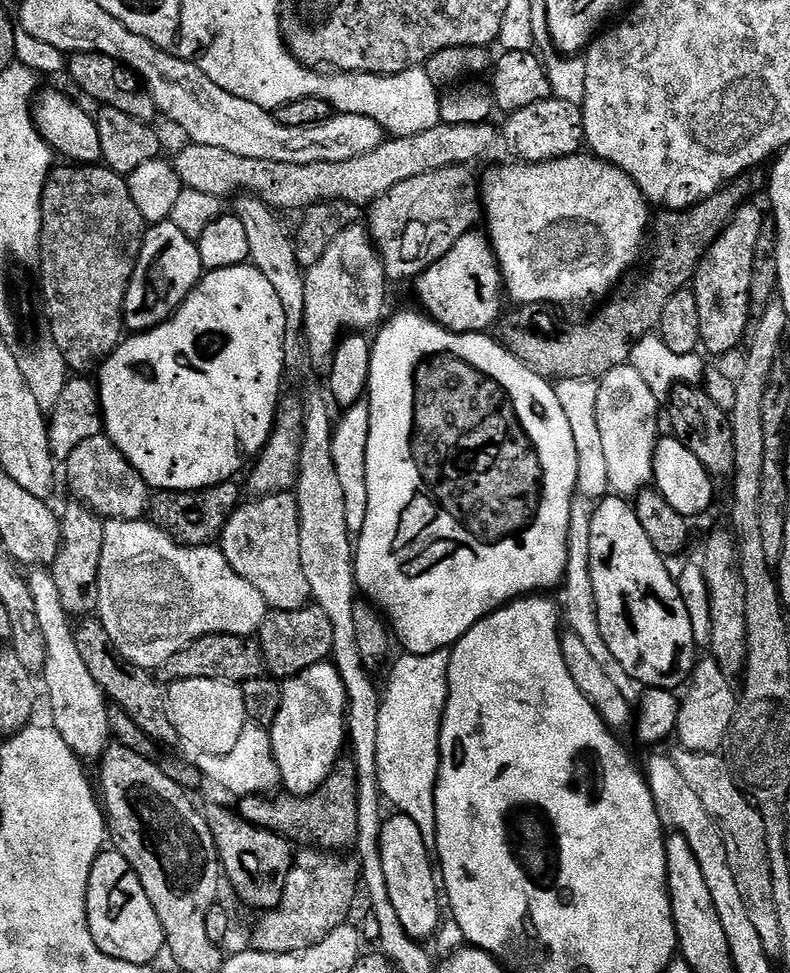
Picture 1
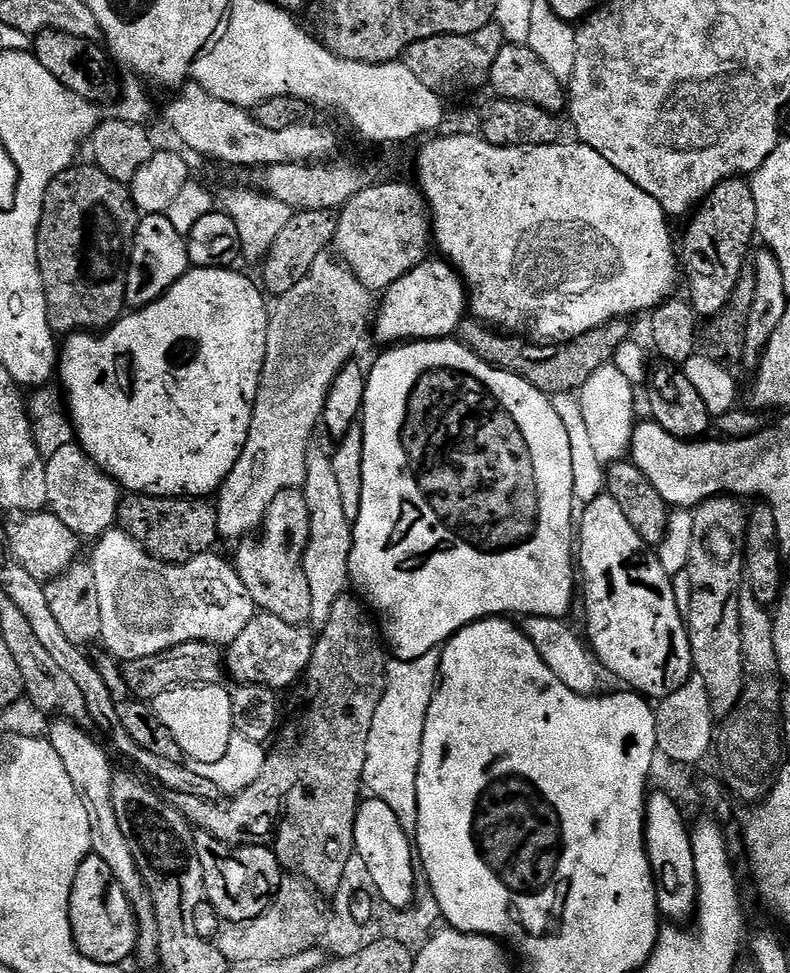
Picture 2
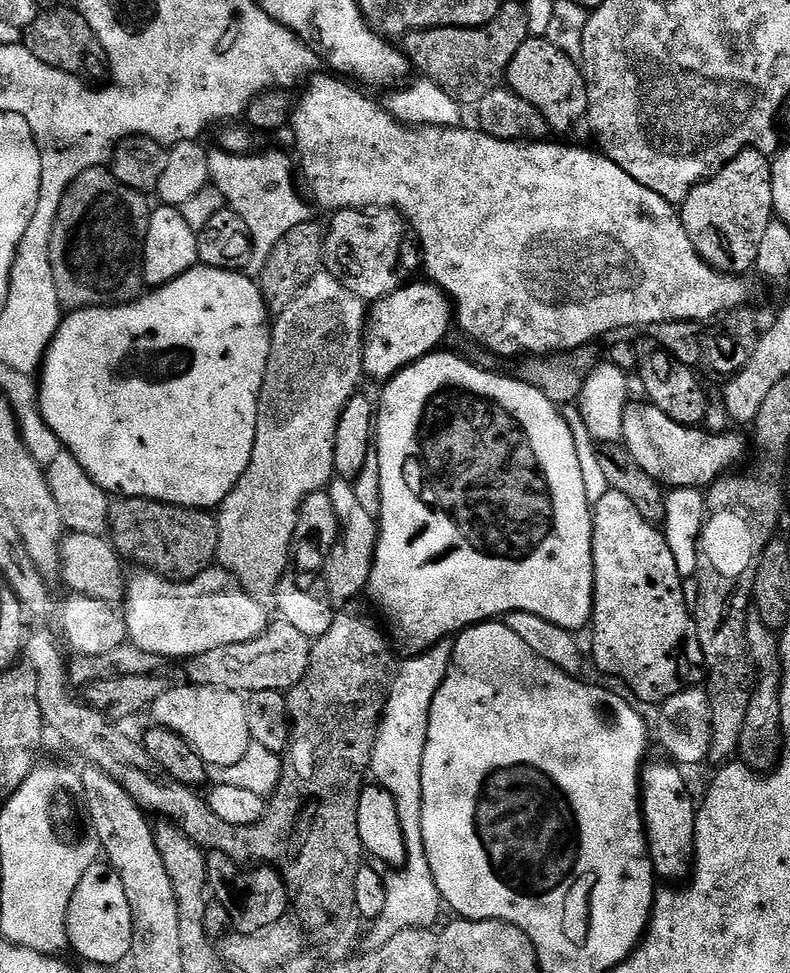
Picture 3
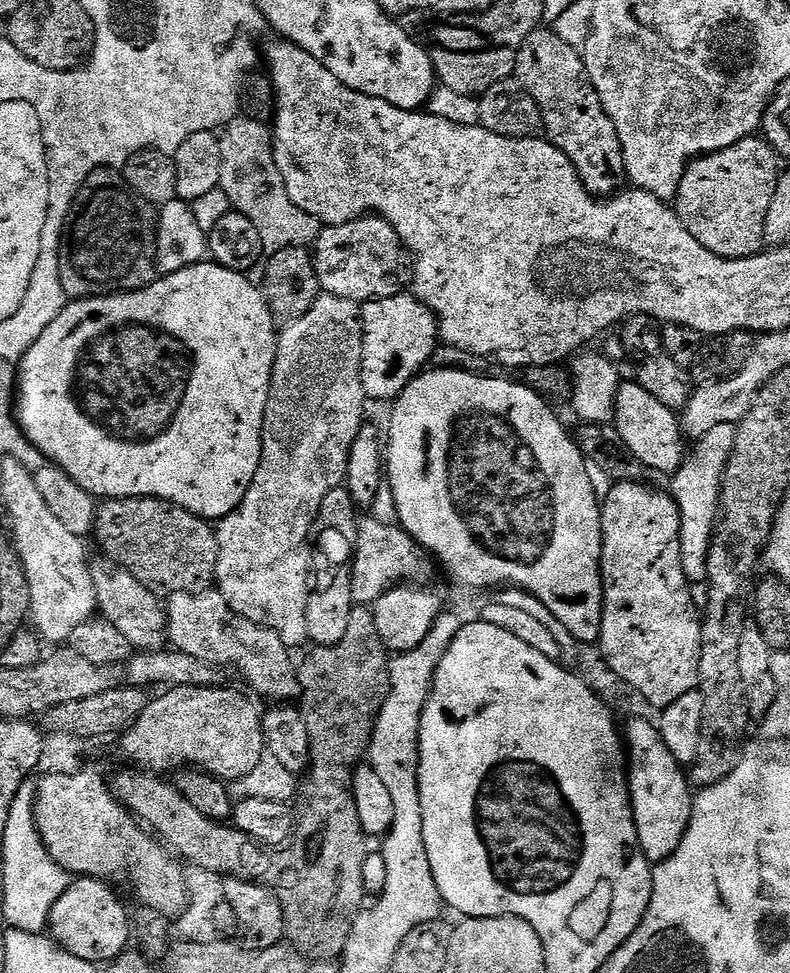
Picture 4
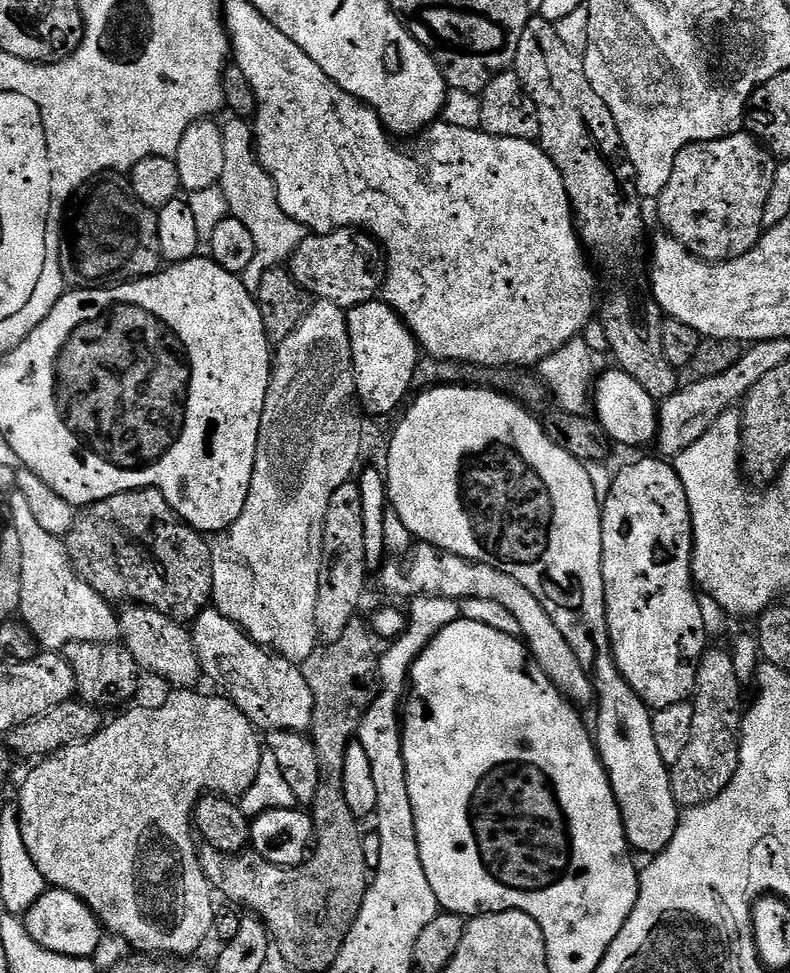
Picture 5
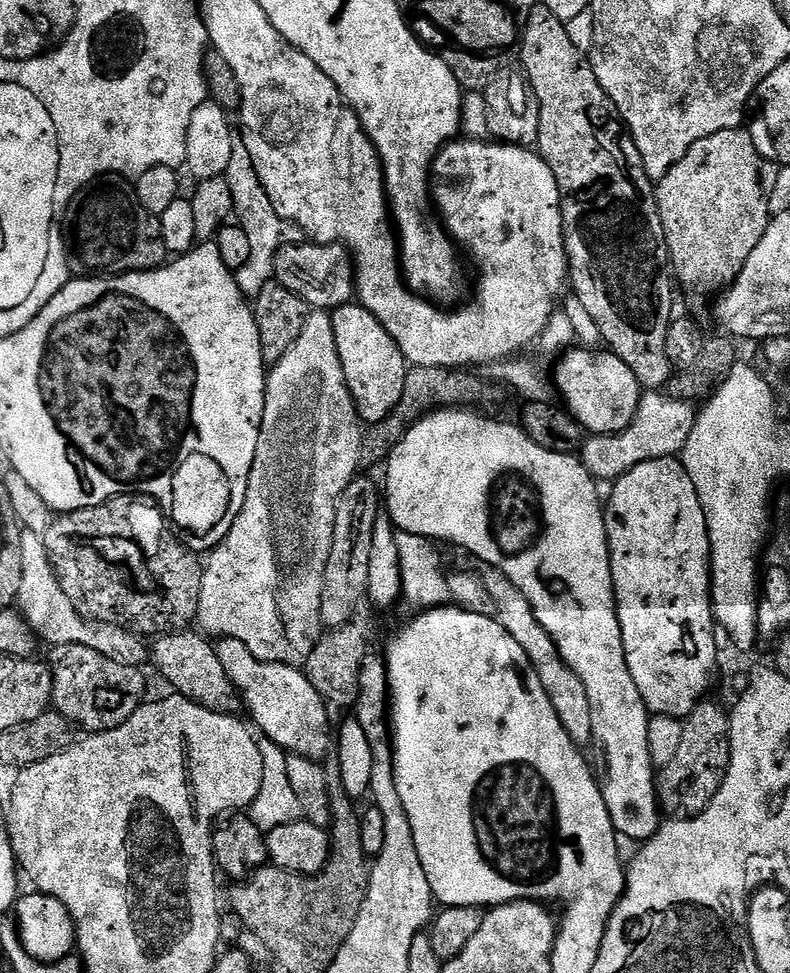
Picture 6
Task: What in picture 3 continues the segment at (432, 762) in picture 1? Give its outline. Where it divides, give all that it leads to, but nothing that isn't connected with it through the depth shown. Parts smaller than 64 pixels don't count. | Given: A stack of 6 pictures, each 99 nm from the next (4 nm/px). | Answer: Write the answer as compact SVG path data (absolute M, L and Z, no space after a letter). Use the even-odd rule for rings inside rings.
M442 639L433 648L405 659L405 664L403 661L399 665L388 693L380 729L376 731L370 772L375 783L385 788L398 806L408 856L402 867L393 871L396 873L388 884L380 917L372 928L372 948L382 947L394 938L394 934L407 928L432 928L442 909L440 891L434 882L434 874L426 858L426 846L422 842L422 754L428 741L432 703L442 686L444 675L452 665L452 646L451 639Z

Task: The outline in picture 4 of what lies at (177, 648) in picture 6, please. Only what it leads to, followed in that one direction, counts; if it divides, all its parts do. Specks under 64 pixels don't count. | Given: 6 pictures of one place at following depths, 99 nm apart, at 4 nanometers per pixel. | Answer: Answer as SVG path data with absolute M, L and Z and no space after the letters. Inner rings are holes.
M108 558L93 559L90 564L94 594L99 615L112 623L136 650L160 650L166 644L166 612L156 601L157 593L148 588L134 574Z

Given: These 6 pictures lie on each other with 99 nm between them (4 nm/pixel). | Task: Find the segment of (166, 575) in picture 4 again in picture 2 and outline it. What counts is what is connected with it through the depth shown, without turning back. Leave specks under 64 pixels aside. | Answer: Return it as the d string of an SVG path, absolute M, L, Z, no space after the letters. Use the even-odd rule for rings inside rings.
M132 494L120 501L119 527L133 536L152 556L167 564L184 564L209 555L221 539L217 505L208 498L173 498Z

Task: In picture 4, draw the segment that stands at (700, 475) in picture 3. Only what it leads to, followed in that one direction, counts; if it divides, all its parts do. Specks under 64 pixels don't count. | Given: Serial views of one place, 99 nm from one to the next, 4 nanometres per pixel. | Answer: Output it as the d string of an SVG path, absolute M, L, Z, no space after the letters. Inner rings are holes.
M635 382L621 383L616 394L614 427L626 442L630 454L645 469L656 472L675 473L686 459L685 437L680 431L677 413L671 408L662 406L654 394L646 394L641 384Z

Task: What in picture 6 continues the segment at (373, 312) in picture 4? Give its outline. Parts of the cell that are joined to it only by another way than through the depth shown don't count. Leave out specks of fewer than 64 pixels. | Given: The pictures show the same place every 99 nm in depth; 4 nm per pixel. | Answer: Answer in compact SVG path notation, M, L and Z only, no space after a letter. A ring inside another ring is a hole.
M359 302L343 304L331 313L331 318L334 339L338 342L338 358L342 358L342 374L346 374L346 386L356 403L356 413L361 421L376 424L398 406L410 365L402 350L398 350L394 338L386 334L386 326L382 326L382 322Z

